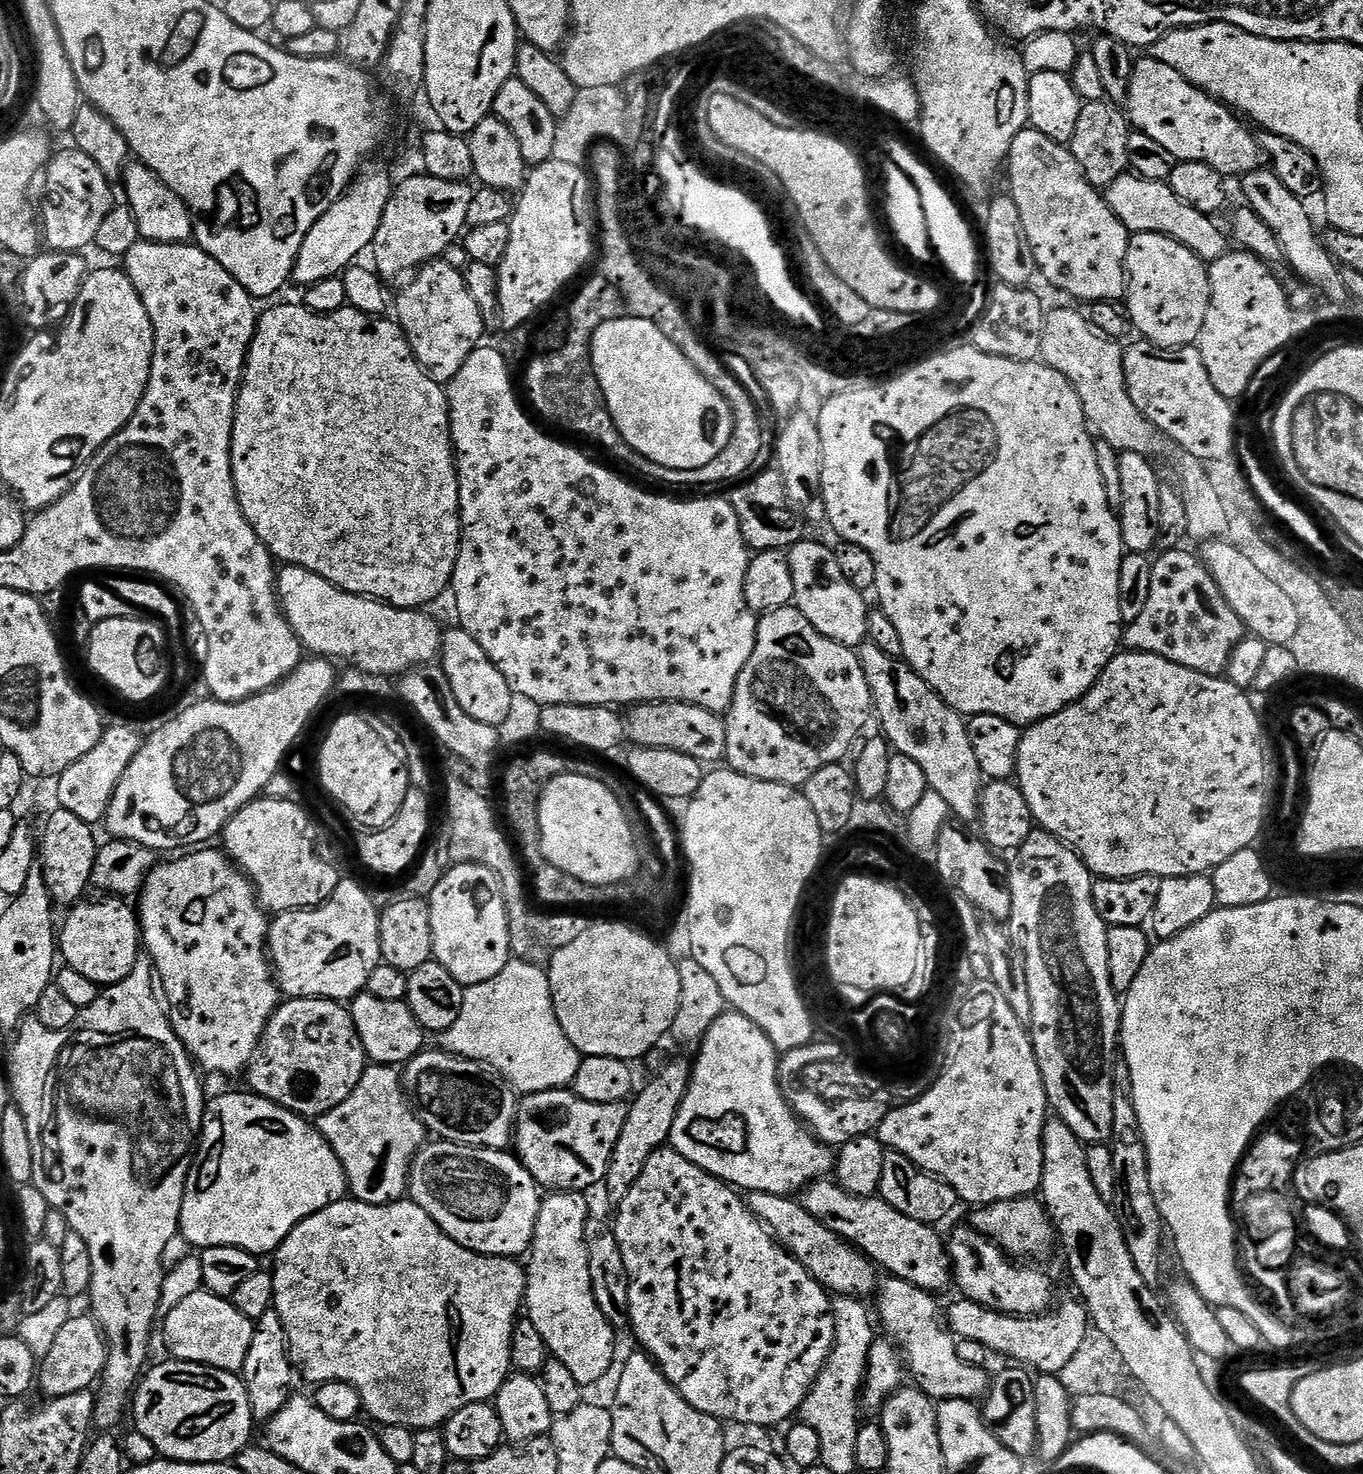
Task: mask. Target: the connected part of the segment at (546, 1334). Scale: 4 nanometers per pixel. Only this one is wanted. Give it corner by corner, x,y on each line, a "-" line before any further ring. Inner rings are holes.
552,1192
543,1197
536,1237
532,1239
526,1260
528,1284
523,1302
526,1318
534,1322
534,1330
542,1334
549,1353
570,1369
581,1386
598,1383
611,1370
612,1363
613,1368
617,1363
618,1332
606,1314
598,1310
590,1282
590,1258
586,1254
588,1198
583,1192

